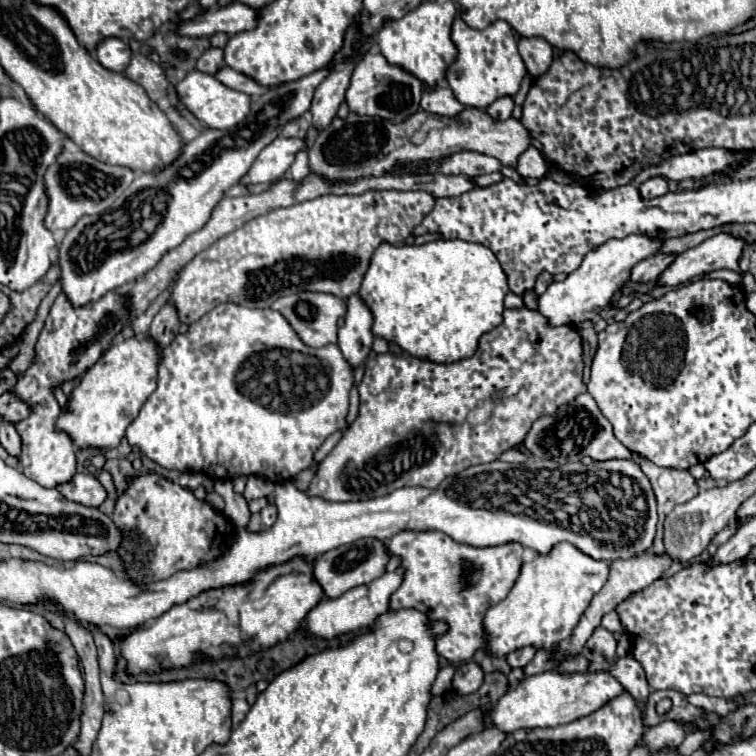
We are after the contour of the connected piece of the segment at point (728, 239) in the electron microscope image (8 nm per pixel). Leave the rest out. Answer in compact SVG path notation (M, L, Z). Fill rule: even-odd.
M718 233L704 243L684 251L678 259L658 277L658 285L676 287L680 283L688 283L698 279L702 273L714 269L732 269L740 271L738 259L746 247L746 241L734 237L730 233Z

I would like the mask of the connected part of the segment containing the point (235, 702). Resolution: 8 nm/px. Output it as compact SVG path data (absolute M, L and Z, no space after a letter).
M232 699L232 723L234 723L234 727L244 721L248 709L250 709L250 705L246 703L246 699Z

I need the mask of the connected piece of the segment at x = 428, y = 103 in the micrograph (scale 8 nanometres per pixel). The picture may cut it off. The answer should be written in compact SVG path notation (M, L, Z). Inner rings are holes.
M436 85L434 89L424 87L420 107L424 111L446 115L446 117L454 117L454 113L460 113L464 109L464 105L450 93L450 87L446 85Z

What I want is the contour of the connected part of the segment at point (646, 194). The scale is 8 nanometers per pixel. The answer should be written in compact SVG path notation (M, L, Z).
M652 177L652 179L644 181L638 189L640 189L642 199L654 199L654 197L660 197L660 195L668 193L668 183L662 177Z

